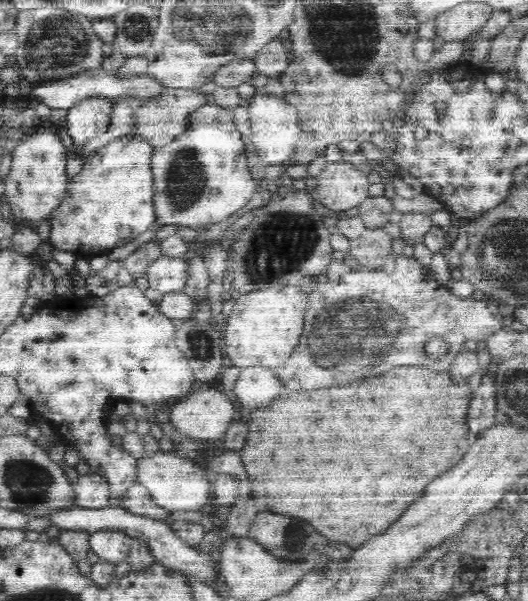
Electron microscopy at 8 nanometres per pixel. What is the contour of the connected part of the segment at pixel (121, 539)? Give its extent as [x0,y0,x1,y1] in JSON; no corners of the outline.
[89,528,131,565]

